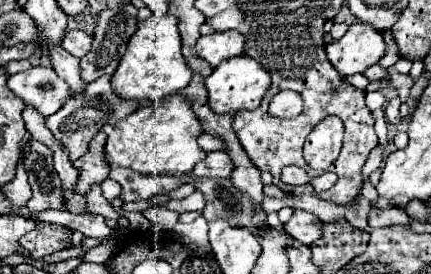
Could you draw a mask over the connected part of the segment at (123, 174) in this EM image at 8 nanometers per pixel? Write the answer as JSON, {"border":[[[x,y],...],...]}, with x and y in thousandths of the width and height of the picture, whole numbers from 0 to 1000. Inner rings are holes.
{"border":[[[262,609],[251,646],[285,679],[281,723],[290,737],[350,723],[360,752],[378,752],[392,723],[392,701],[420,672],[420,650],[406,650],[406,642],[387,642],[387,635],[383,642],[341,642],[341,635],[311,628],[302,613],[281,609]],[[360,701],[374,701],[374,708],[364,708],[355,723]],[[378,708],[387,708],[387,715],[378,715]]]}

